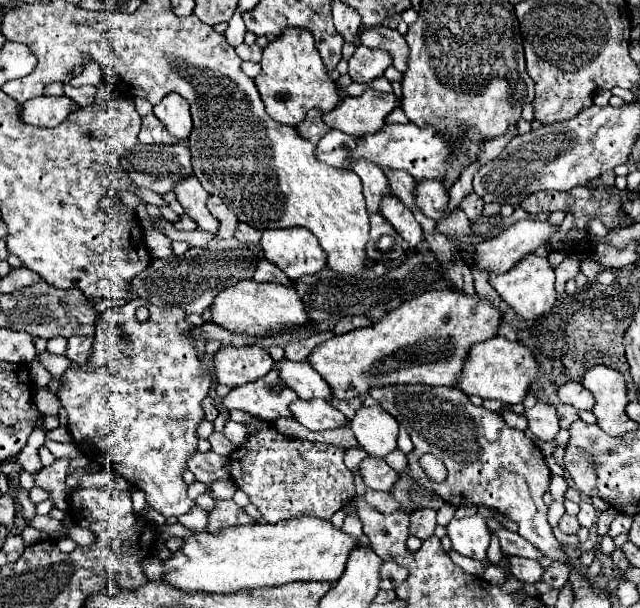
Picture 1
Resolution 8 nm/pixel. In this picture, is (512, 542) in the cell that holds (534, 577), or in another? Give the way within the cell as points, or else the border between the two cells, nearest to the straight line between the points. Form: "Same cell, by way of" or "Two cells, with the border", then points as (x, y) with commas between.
Two cells, with the border (505, 558), (507, 556), (516, 556), (524, 557), (524, 559), (539, 561)

